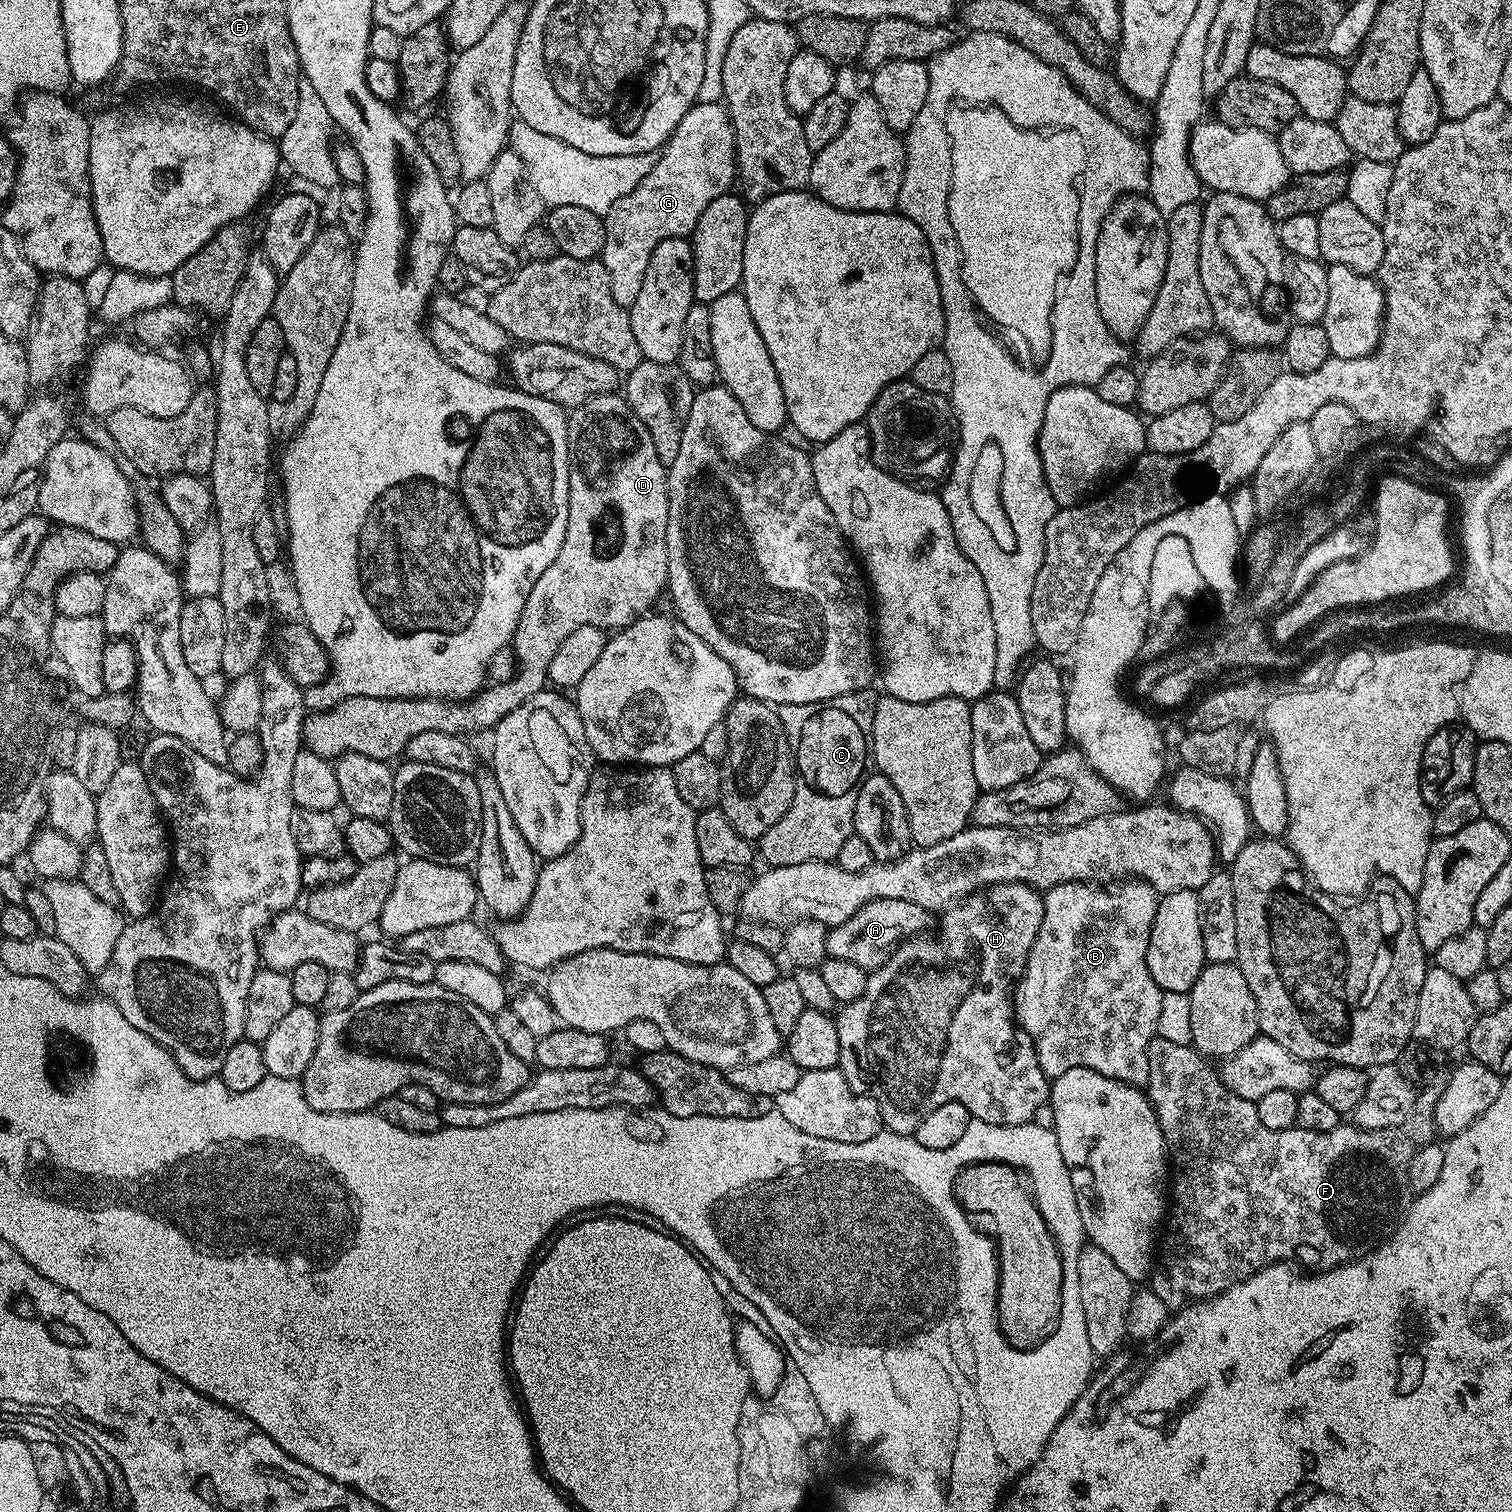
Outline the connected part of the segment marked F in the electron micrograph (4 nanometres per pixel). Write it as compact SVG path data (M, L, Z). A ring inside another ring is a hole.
M1155 1035L1146 1050L1146 1058L1150 1066L1146 1095L1152 1101L1152 1109L1156 1111L1156 1117L1164 1135L1164 1143L1170 1153L1171 1167L1172 1164L1176 1167L1176 1173L1173 1176L1171 1173L1170 1176L1171 1204L1170 1211L1166 1216L1168 1229L1165 1232L1163 1229L1162 1239L1158 1244L1159 1263L1155 1265L1150 1276L1150 1281L1152 1280L1150 1291L1158 1298L1162 1298L1162 1302L1169 1310L1179 1310L1186 1304L1206 1300L1209 1296L1217 1296L1219 1292L1224 1292L1230 1286L1242 1282L1247 1276L1253 1276L1260 1269L1267 1268L1269 1264L1295 1262L1308 1270L1327 1270L1336 1268L1340 1264L1348 1264L1350 1261L1365 1255L1370 1246L1383 1241L1389 1235L1393 1225L1401 1219L1406 1208L1404 1195L1409 1195L1410 1192L1408 1186L1410 1162L1417 1150L1433 1143L1434 1137L1437 1135L1434 1106L1440 1097L1441 1085L1439 1083L1429 1083L1423 1090L1417 1091L1416 1101L1406 1118L1406 1122L1402 1122L1398 1126L1390 1126L1382 1130L1366 1130L1365 1128L1357 1128L1355 1123L1342 1122L1334 1130L1326 1130L1325 1132L1315 1132L1298 1127L1286 1130L1269 1130L1267 1126L1262 1126L1255 1103L1246 1098L1238 1098L1238 1094L1234 1094L1228 1089L1220 1081L1219 1075L1213 1068L1211 1070L1208 1066L1209 1061L1201 1056L1195 1048L1178 1042L1170 1042L1166 1038Z

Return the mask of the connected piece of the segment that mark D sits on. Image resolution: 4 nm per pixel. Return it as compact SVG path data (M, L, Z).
M623 395L595 396L587 400L582 406L571 409L568 416L568 481L570 482L570 490L568 491L566 538L562 538L562 550L558 550L558 558L554 558L554 562L550 562L550 566L546 566L546 570L542 570L542 578L538 578L538 582L534 582L530 594L525 599L522 618L518 618L518 626L516 627L515 634L512 636L510 645L513 654L516 656L517 666L513 677L501 684L489 683L469 700L439 700L438 698L414 698L413 700L410 698L386 698L383 700L382 698L374 698L373 696L351 696L345 700L339 700L330 710L311 713L305 719L302 744L307 751L329 758L353 752L354 754L366 754L370 758L392 762L395 761L394 758L396 755L399 757L403 753L404 747L410 742L410 738L414 738L418 734L423 734L429 730L442 730L446 734L463 737L467 737L469 735L468 732L485 731L484 733L487 733L489 730L495 728L498 722L502 722L502 718L506 718L506 714L518 710L518 706L522 706L522 702L534 698L534 694L545 691L546 685L549 683L548 671L550 670L550 662L554 662L554 654L558 654L558 646L562 646L562 642L566 642L566 638L570 638L570 634L574 634L574 630L578 630L578 626L598 626L605 630L627 628L637 618L645 615L651 609L648 607L660 595L662 597L665 595L668 587L668 555L666 554L668 470L665 464L658 458L658 453L654 451L654 442L650 439L650 430L646 430L646 426L642 426L638 414L634 414L634 410Z

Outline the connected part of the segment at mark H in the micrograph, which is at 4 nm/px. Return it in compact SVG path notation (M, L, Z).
M994 884L983 890L977 890L972 893L971 896L964 897L963 900L944 909L942 915L938 920L938 928L940 924L940 944L936 940L924 940L928 938L909 938L904 943L897 946L886 963L880 968L871 969L868 972L868 981L866 982L866 990L862 994L862 998L858 998L854 1002L843 1005L839 1009L840 1016L835 1017L836 1025L838 1026L838 1046L840 1047L840 1062L839 1069L844 1073L846 1082L850 1082L850 1086L858 1094L863 1096L872 1096L878 1102L878 1110L882 1114L884 1119L884 1128L890 1132L897 1132L903 1136L910 1136L915 1133L916 1127L922 1122L922 1118L926 1118L926 1114L930 1114L930 1110L938 1110L938 1106L946 1106L946 1102L958 1101L962 1106L966 1106L969 1117L974 1120L981 1120L982 1122L990 1122L991 1124L1027 1124L1033 1119L1032 1116L1040 1107L1047 1105L1050 1100L1050 1078L1042 1070L1042 1066L1038 1062L1038 1054L1034 1050L1031 1040L1027 1038L1021 1038L1018 1035L1017 1025L1014 1023L1014 985L1017 983L1019 977L1024 974L1024 967L1028 964L1028 951L1032 948L1032 943L1036 940L1036 935L1040 929L1040 923L1042 922L1042 914L1044 913L1044 901L1041 893L1037 889L1032 888L1029 884Z

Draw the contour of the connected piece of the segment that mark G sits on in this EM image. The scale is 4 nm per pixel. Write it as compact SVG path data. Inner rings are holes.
M720 102L693 104L664 145L654 170L626 198L618 198L604 216L606 242L602 259L618 306L629 310L634 306L654 246L671 236L691 237L698 218L702 218L702 210L714 198L722 198L737 180L736 135L727 107Z

